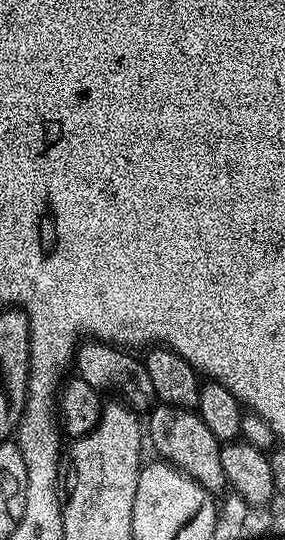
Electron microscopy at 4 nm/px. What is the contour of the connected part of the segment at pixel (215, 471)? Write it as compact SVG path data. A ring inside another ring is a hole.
M160 403L153 407L146 415L146 439L150 447L160 454L157 456L163 462L177 467L184 475L198 481L198 485L213 493L225 490L226 480L220 456L221 440L210 433L210 425L206 425L206 421L202 421L195 410L175 407L169 403Z

